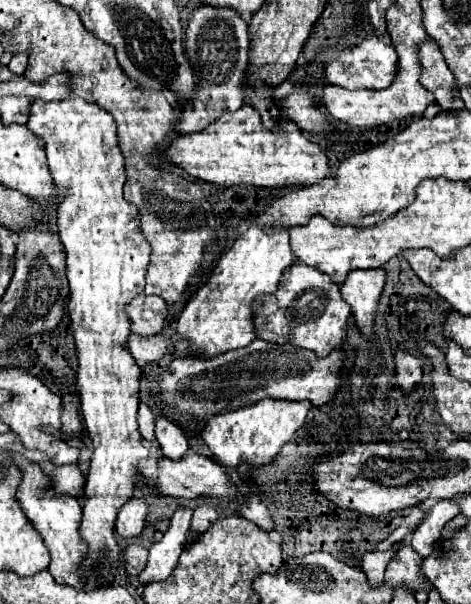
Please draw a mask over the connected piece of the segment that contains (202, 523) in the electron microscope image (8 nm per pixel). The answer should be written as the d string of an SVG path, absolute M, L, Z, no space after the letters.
M197 507L195 513L193 513L193 519L191 519L191 531L193 533L205 533L213 523L217 521L217 511L211 509L211 507Z

